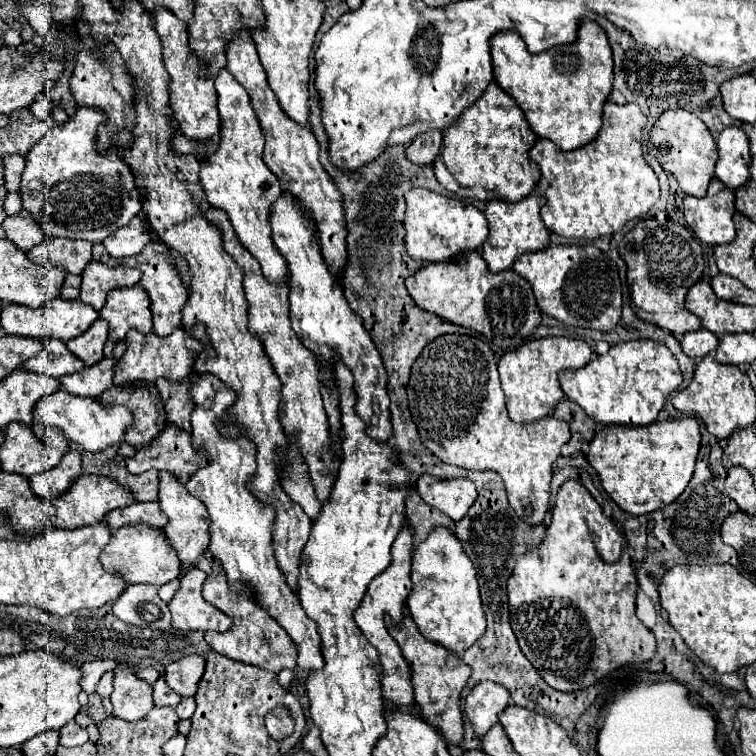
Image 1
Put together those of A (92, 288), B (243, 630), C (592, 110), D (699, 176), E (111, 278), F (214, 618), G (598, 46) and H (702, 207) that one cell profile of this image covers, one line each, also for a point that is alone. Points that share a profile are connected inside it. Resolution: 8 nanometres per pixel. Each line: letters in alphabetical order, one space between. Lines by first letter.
A E
B
C G
D
F
H

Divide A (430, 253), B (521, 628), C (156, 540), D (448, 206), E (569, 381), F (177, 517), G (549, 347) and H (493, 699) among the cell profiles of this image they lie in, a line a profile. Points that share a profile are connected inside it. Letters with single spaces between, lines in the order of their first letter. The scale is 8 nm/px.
A D
B
C
E
F
G
H

